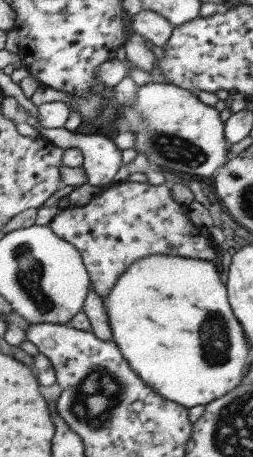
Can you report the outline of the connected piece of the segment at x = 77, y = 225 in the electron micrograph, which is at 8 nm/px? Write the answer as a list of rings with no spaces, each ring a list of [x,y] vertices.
[[[121,182],[121,185],[103,186],[94,196],[81,207],[66,207],[57,211],[47,224],[55,236],[71,243],[82,257],[82,262],[88,273],[88,281],[95,288],[95,293],[103,301],[114,285],[115,280],[136,259],[148,255],[161,254],[219,262],[214,231],[203,226],[195,226],[187,217],[187,205],[175,203],[171,192],[163,184],[147,185],[139,182]]]

